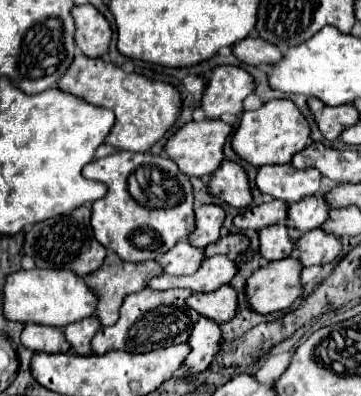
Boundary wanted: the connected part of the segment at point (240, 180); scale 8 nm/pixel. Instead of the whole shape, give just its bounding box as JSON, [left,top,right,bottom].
[207,161,251,209]

